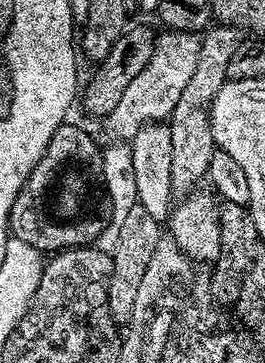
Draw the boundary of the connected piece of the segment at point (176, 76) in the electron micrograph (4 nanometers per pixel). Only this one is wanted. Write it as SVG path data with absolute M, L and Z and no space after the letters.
M165 30L162 33L162 36L160 33L154 39L151 62L147 62L147 66L139 74L135 74L134 80L127 85L127 90L123 90L123 98L119 98L115 110L111 110L111 114L104 117L105 132L110 136L110 141L132 142L135 134L139 134L139 130L144 124L168 121L179 102L179 94L183 94L183 90L187 90L187 86L191 82L191 74L195 74L195 62L199 62L201 36L196 32L174 32L172 30Z

